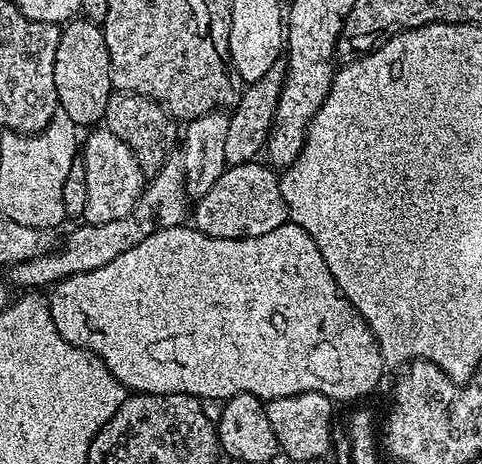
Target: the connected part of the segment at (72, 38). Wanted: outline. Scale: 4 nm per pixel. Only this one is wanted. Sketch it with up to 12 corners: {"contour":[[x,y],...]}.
{"contour":[[73,19],[54,55],[58,109],[103,122],[114,90],[101,26]]}

